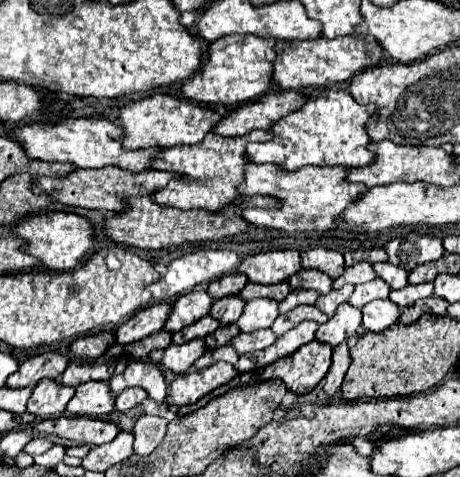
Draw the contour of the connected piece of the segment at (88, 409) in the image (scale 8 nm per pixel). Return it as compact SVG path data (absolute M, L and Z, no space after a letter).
M88 381L76 387L66 411L74 417L102 417L114 409L114 395L106 381Z

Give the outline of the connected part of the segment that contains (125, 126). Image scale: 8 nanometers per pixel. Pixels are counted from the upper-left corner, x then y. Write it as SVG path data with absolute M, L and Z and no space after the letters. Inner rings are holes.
M154 93L150 97L144 97L140 101L130 101L124 105L118 113L118 127L122 133L122 147L126 151L134 149L146 149L146 147L176 147L176 145L192 145L200 143L204 135L222 119L216 111L208 107L194 105L184 99L176 99L170 95Z

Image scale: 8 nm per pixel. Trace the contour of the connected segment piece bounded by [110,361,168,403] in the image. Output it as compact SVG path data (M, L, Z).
M132 361L124 369L124 373L114 375L110 379L110 387L112 387L114 395L122 393L128 387L141 387L148 393L150 399L156 399L158 403L164 401L168 392L162 369L158 369L158 365L150 363L150 361Z

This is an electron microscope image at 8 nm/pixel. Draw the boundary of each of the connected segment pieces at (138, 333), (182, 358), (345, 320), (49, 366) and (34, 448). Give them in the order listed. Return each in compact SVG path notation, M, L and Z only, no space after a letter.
M156 303L156 305L150 305L142 311L138 311L124 325L118 327L116 343L126 345L126 343L138 341L142 337L148 337L148 335L160 331L164 327L164 323L168 321L170 309L172 309L170 303Z
M192 339L192 341L182 343L182 345L172 343L164 351L152 351L150 357L156 363L160 363L164 369L170 369L170 371L180 375L180 373L186 373L194 365L194 361L200 355L204 355L204 351L206 351L204 339Z
M342 303L334 315L324 323L320 325L320 329L316 331L316 339L320 343L326 343L326 345L340 345L344 339L348 337L354 337L358 333L358 327L362 325L362 313L360 309L354 309L352 305L348 303Z
M42 353L26 359L16 373L12 373L6 381L8 387L36 387L36 383L44 377L56 379L68 365L68 359L60 353Z
M34 437L34 439L24 447L24 451L34 457L34 455L40 455L40 453L46 453L52 445L54 445L54 441L52 441L50 437Z

